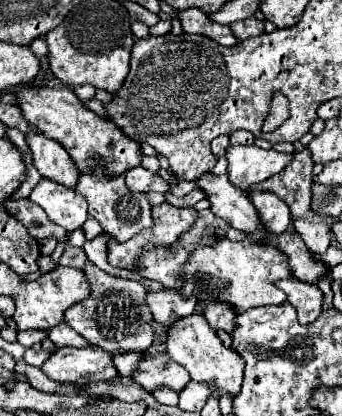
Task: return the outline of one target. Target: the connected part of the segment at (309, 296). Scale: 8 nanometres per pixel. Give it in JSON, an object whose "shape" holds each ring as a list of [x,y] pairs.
{"shape":[[[282,279],[276,285],[288,295],[288,303],[298,311],[298,323],[310,325],[322,315],[324,293],[314,283],[302,283],[298,279]]]}

